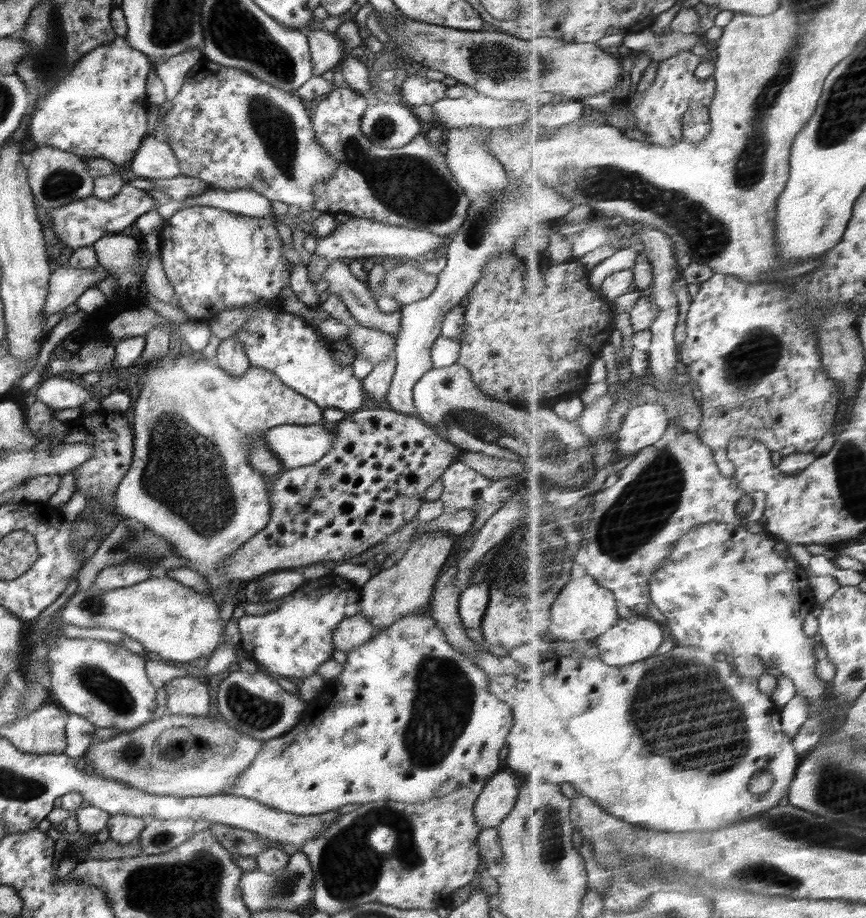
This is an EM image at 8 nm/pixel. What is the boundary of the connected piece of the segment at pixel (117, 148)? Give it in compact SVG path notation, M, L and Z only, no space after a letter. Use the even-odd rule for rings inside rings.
M116 37L108 44L98 45L80 57L72 71L58 80L46 97L37 103L31 114L28 133L39 146L58 147L81 157L110 159L124 169L148 132L146 82L150 70L152 59L146 53L132 48L125 37Z

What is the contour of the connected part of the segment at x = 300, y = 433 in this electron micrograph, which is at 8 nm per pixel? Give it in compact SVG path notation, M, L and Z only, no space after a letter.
M326 423L290 424L270 428L264 434L264 441L280 459L284 469L293 469L318 462L332 448L334 435Z

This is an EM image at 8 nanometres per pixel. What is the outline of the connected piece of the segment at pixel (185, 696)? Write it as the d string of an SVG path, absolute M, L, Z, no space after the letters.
M192 676L172 679L167 690L167 714L206 716L209 710L210 695L207 685Z

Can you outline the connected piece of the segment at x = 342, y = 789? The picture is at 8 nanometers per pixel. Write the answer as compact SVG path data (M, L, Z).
M428 604L428 607L424 609L424 615L408 614L400 617L390 627L382 629L366 643L348 651L348 659L342 665L343 671L330 682L323 694L316 698L312 710L305 712L306 720L302 718L298 728L294 726L289 730L290 734L296 734L296 736L282 735L280 738L263 741L260 752L254 758L254 763L242 772L236 785L225 794L246 796L279 812L308 816L336 811L344 805L354 803L362 805L382 800L385 802L394 800L406 804L423 803L435 797L445 796L458 788L469 786L472 782L486 782L498 772L504 765L506 737L514 720L511 708L488 690L489 674L486 674L486 671L476 666L470 657L466 657L446 640L444 631L436 625L436 619L430 614L430 608L431 605Z

